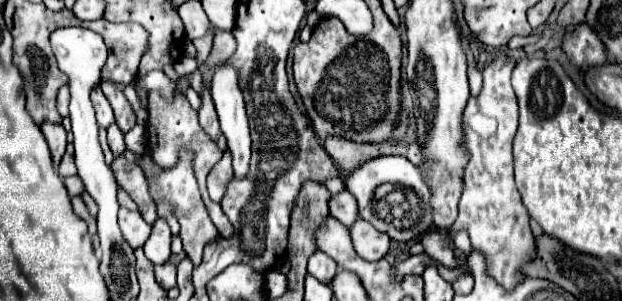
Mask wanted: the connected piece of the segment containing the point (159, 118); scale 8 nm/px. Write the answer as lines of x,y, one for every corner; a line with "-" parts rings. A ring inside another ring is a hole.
150,91
150,105
148,105
148,135
154,131
154,135
150,137
150,147
152,147
152,155
154,155
154,161
160,163
162,167
170,167
172,163
176,163
178,159
178,151
180,149
190,149
196,153
196,159
194,159
194,171
196,171
196,179
198,179
198,185
200,185
200,193
202,193
202,199
204,199
204,205
210,213
210,219
212,223
216,225
218,233
222,237
230,237
230,233
234,233
228,217
222,213
220,205
210,201
208,197
208,191
206,191
206,175
208,171
218,163
218,147
216,143
202,131
200,123
198,123
198,113
190,107
186,95
178,93
174,103
166,103
156,91

